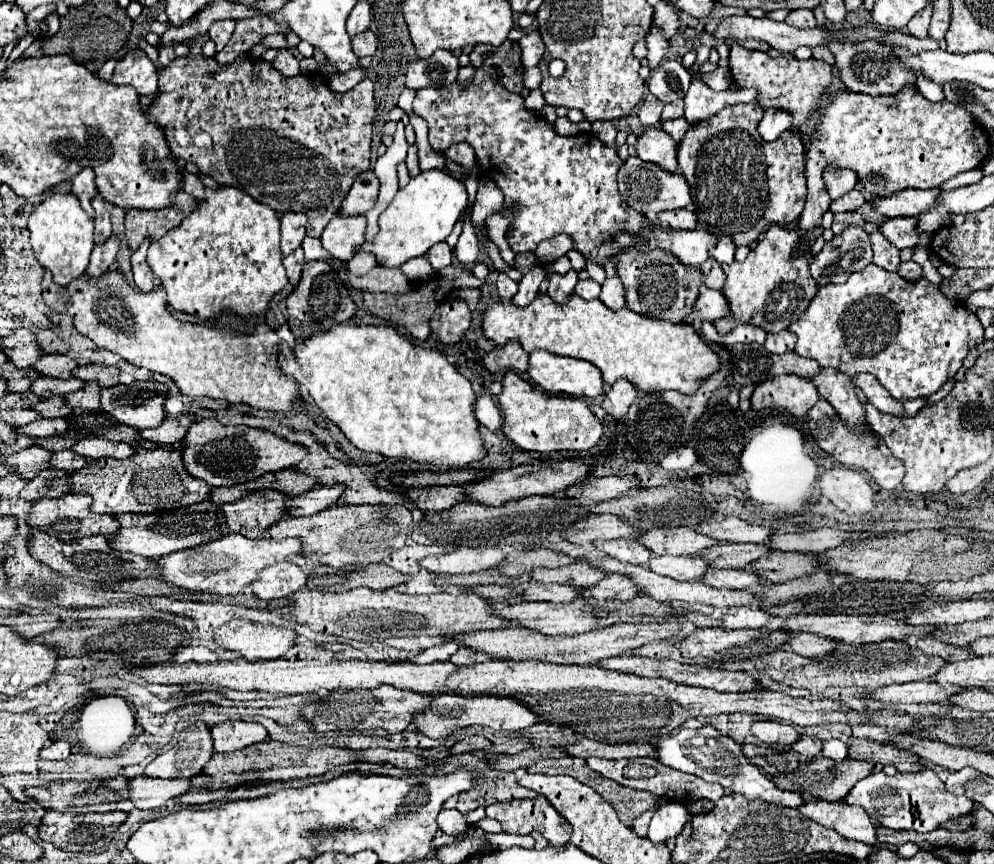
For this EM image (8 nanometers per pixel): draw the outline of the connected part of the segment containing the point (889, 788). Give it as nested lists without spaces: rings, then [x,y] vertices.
[[[925,769],[921,773],[897,773],[897,775],[885,775],[871,773],[869,777],[861,779],[843,799],[841,803],[857,805],[865,809],[865,813],[877,823],[887,829],[913,829],[919,833],[929,833],[939,829],[945,821],[953,817],[961,817],[973,811],[973,801],[963,795],[953,795],[945,789],[945,783],[931,771]]]

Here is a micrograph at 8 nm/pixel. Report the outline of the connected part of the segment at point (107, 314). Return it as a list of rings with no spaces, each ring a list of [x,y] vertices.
[[[45,271],[43,299],[51,309],[71,315],[81,335],[107,351],[119,353],[135,367],[171,377],[183,395],[247,403],[255,409],[283,415],[303,397],[297,381],[287,377],[277,363],[279,355],[291,357],[293,351],[265,323],[257,325],[257,331],[249,335],[231,333],[215,323],[183,323],[167,311],[161,287],[155,287],[151,293],[141,293],[131,287],[119,271],[105,273],[99,281],[83,275],[67,287],[55,285],[51,273]]]

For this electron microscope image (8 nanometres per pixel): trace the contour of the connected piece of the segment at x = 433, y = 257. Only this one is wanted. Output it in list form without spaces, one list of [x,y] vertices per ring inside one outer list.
[[[443,241],[441,245],[433,245],[433,249],[429,249],[429,253],[425,253],[425,257],[429,259],[429,263],[433,265],[435,271],[441,271],[451,265],[451,247]]]

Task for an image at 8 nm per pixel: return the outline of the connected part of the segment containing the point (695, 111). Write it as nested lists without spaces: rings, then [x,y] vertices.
[[[693,67],[693,73],[695,73],[693,85],[689,87],[689,91],[685,95],[685,119],[689,125],[697,125],[701,121],[711,119],[727,105],[749,103],[757,95],[757,93],[753,93],[753,89],[715,93],[701,81],[701,73],[695,67]]]

